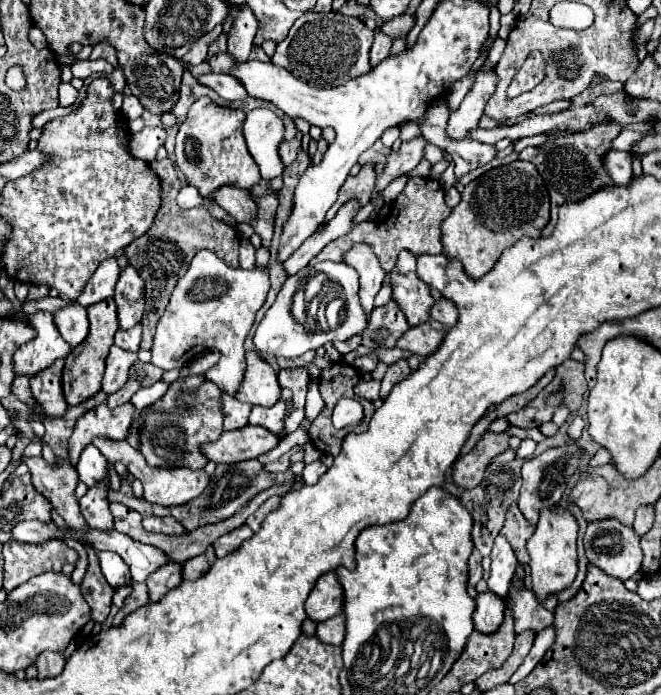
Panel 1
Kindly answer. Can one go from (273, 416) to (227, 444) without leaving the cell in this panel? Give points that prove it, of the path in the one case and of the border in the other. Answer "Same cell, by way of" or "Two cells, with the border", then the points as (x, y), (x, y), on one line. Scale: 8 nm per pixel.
Two cells, with the border (248, 425), (263, 426), (263, 428), (267, 428), (267, 430), (270, 430), (271, 432), (274, 432), (276, 435), (278, 435)

